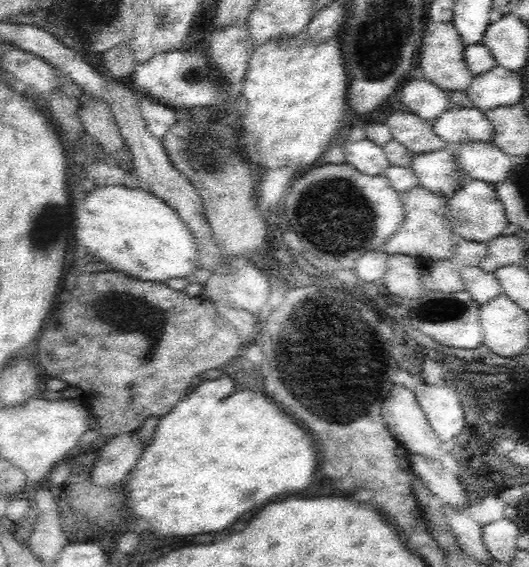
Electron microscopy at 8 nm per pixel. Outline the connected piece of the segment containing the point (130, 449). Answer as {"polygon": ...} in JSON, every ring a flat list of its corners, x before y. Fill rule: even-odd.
{"polygon":[[138,431,120,433,98,449,98,459,92,469,92,481,100,487,120,485,138,465,144,453,144,445,138,437]]}

